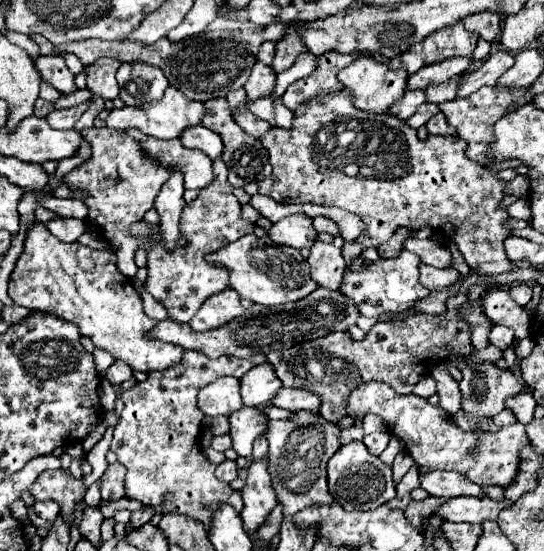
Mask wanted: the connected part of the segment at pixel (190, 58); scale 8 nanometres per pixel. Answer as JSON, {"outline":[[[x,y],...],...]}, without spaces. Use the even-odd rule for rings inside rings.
{"outline":[[[218,17],[214,19],[206,31],[198,37],[190,37],[186,41],[172,43],[166,37],[158,39],[152,45],[142,45],[140,41],[98,41],[86,39],[76,41],[74,45],[58,45],[54,47],[56,53],[74,53],[86,67],[92,65],[98,57],[118,57],[118,61],[144,61],[148,65],[160,67],[166,73],[166,79],[172,87],[182,91],[186,97],[194,101],[208,101],[212,97],[226,97],[230,91],[244,87],[248,81],[254,57],[258,55],[258,47],[264,41],[278,41],[282,39],[284,23],[270,23],[266,29],[254,27],[250,21],[232,21]]]}

